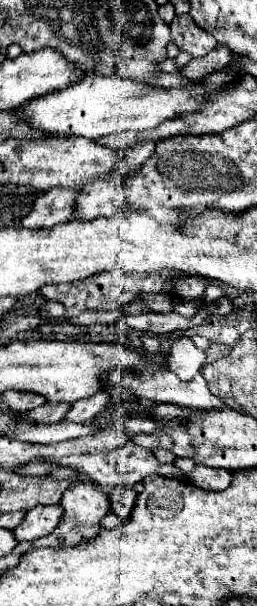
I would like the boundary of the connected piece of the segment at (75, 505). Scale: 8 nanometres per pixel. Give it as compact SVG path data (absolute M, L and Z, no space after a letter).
M77 481L77 483L71 483L63 497L61 497L61 507L65 509L63 513L63 523L59 523L59 527L55 529L55 535L47 535L43 539L39 539L39 545L35 547L69 547L69 545L77 545L81 541L87 541L87 539L93 539L97 533L99 533L99 521L111 511L111 505L107 503L107 493L95 485L93 481Z

